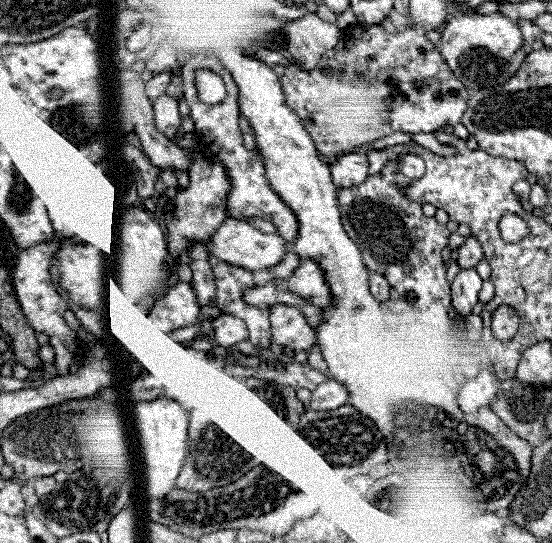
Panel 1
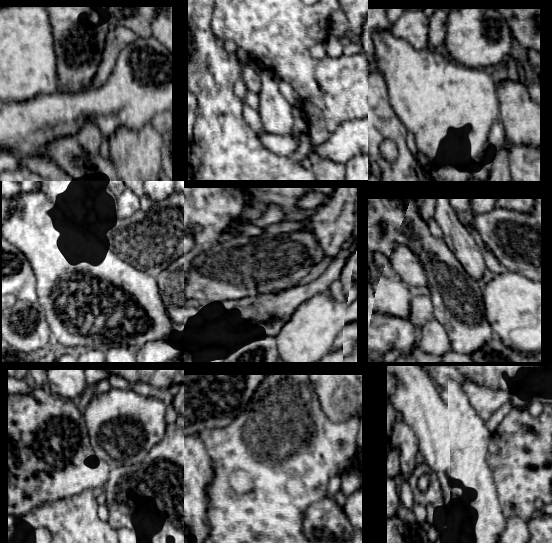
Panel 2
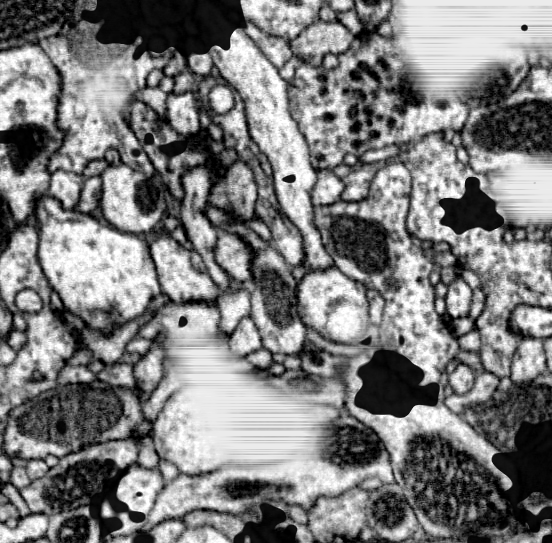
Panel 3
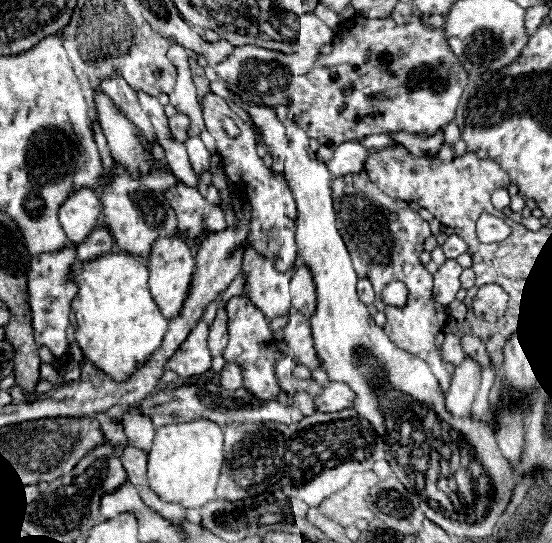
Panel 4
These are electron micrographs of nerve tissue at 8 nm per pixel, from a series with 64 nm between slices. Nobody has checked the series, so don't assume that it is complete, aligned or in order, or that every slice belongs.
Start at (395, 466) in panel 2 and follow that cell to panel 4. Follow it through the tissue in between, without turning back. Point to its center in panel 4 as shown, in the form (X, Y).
(179, 127)

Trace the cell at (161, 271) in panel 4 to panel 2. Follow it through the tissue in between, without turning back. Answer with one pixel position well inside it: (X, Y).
(525, 123)

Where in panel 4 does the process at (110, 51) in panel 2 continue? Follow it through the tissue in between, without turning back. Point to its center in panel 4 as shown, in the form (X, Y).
(337, 397)

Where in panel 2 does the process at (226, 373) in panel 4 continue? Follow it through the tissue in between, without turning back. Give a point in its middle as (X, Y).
(435, 342)

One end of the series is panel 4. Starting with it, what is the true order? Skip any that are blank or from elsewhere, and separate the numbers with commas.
4, 1, 3, 2

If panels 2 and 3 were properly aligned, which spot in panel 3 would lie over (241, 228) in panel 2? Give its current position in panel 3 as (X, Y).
(73, 373)

